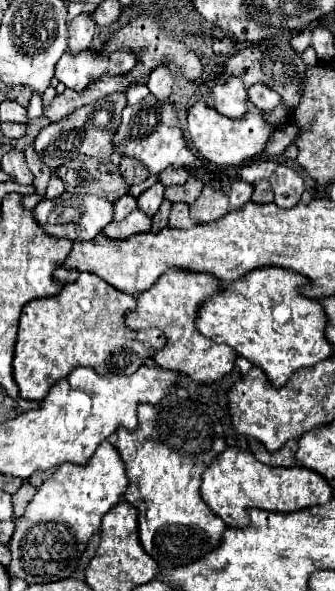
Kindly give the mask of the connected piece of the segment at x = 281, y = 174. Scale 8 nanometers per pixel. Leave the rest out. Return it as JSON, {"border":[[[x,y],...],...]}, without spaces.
{"border":[[[279,165],[269,181],[273,185],[275,203],[279,207],[295,207],[301,199],[301,193],[305,191],[303,179],[287,165]]]}

